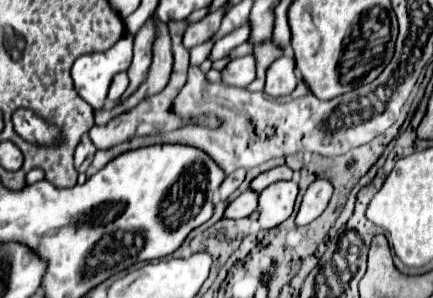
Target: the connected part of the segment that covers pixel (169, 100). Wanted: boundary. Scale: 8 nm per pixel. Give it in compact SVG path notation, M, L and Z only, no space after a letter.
M184 19L184 21L172 21L168 23L168 31L170 31L172 53L173 53L173 68L170 75L170 83L166 85L164 91L160 91L158 95L152 95L148 97L146 101L142 101L140 105L136 105L136 109L116 117L112 123L104 125L104 127L98 127L94 125L90 129L90 139L92 143L96 145L96 149L110 149L114 145L120 145L124 141L130 141L134 137L144 137L144 135L158 135L158 133L168 133L168 131L176 131L176 129L182 129L184 125L202 125L202 127L208 127L208 129L218 129L220 127L220 119L216 115L200 115L200 117L194 117L194 119L184 119L180 115L174 113L174 99L178 95L178 91L182 89L187 80L187 72L190 67L190 51L182 45L182 37L184 37L184 31L190 23Z

